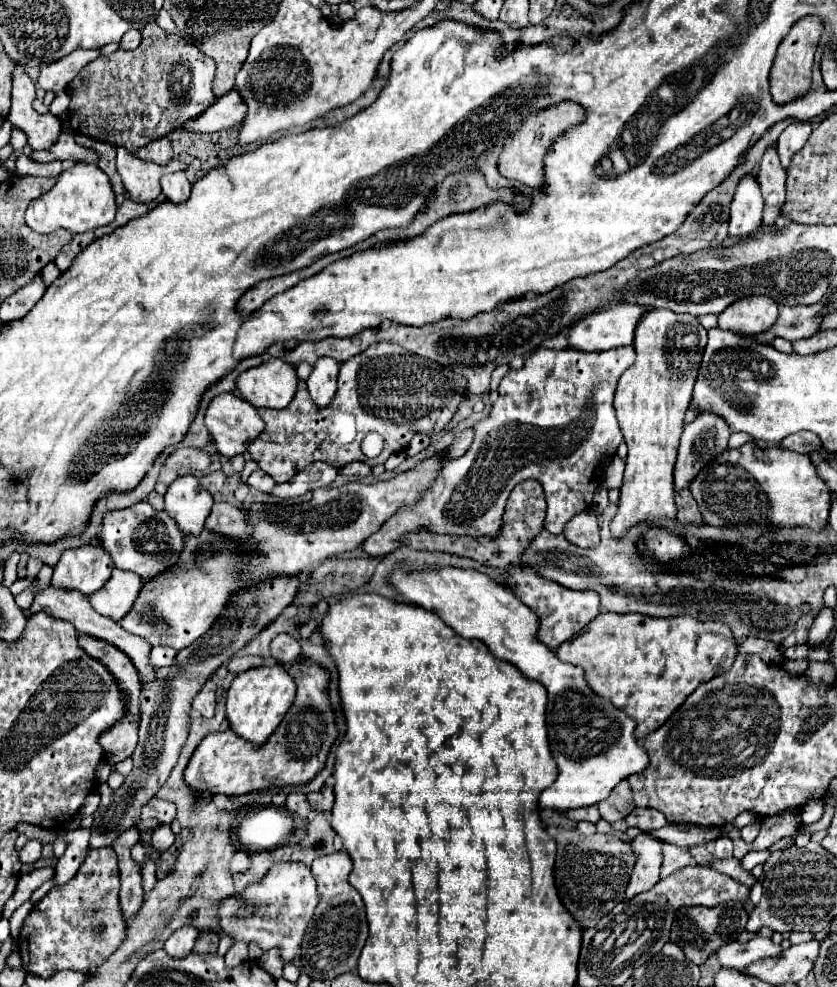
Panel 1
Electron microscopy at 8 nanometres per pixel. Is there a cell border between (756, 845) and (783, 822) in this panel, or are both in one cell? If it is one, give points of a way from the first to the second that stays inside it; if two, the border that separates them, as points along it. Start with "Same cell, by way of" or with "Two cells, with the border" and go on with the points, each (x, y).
Same cell, by way of (773, 832)

